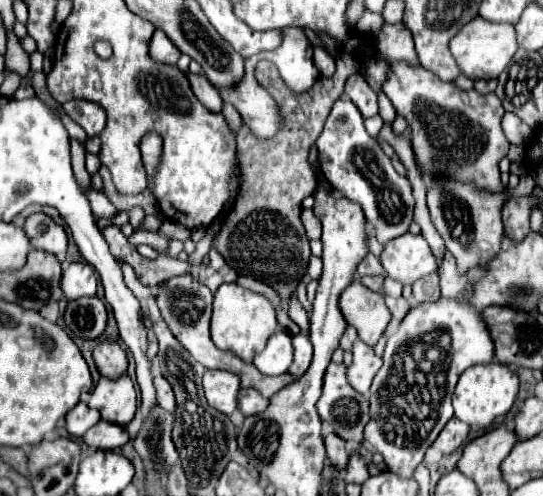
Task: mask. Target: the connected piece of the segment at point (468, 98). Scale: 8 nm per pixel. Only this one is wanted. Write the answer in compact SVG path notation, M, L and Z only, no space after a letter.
M407 61L389 63L383 93L409 123L413 131L411 147L421 169L425 163L437 163L437 167L441 167L441 171L449 171L449 175L473 179L487 191L503 191L499 161L507 157L509 141L501 129L505 109L495 93L483 95L475 89L463 91L455 83L437 79L437 75L427 71L423 65L409 65Z

